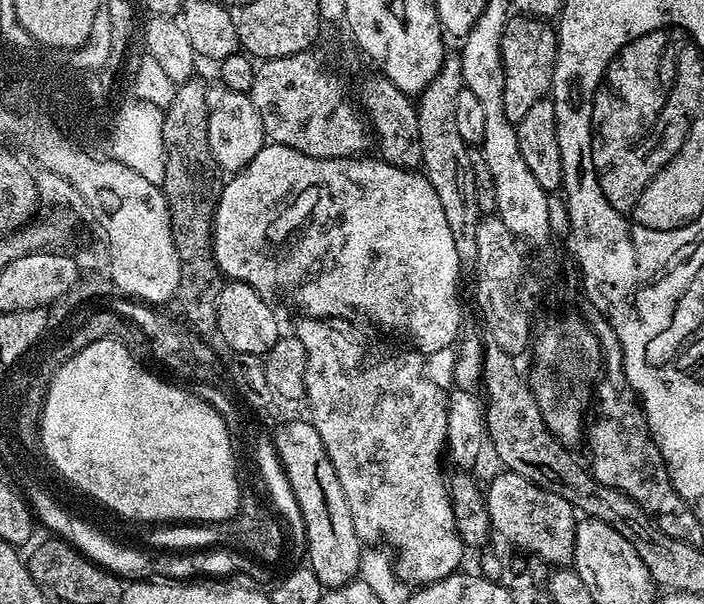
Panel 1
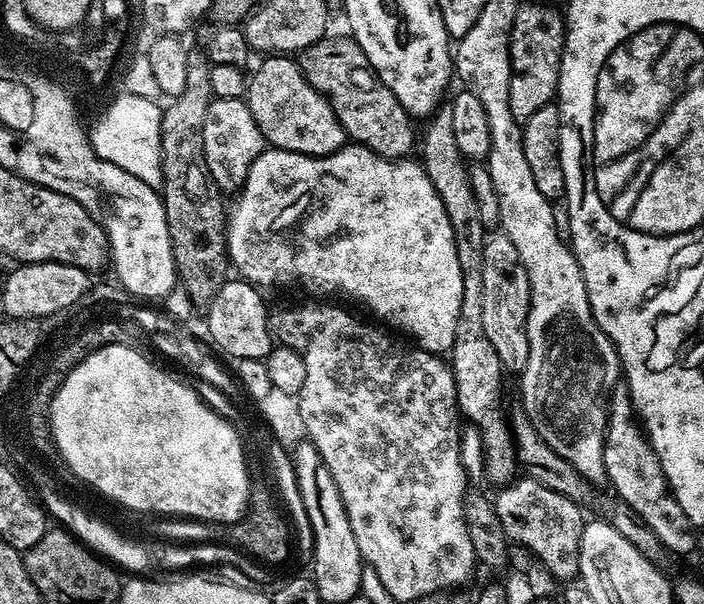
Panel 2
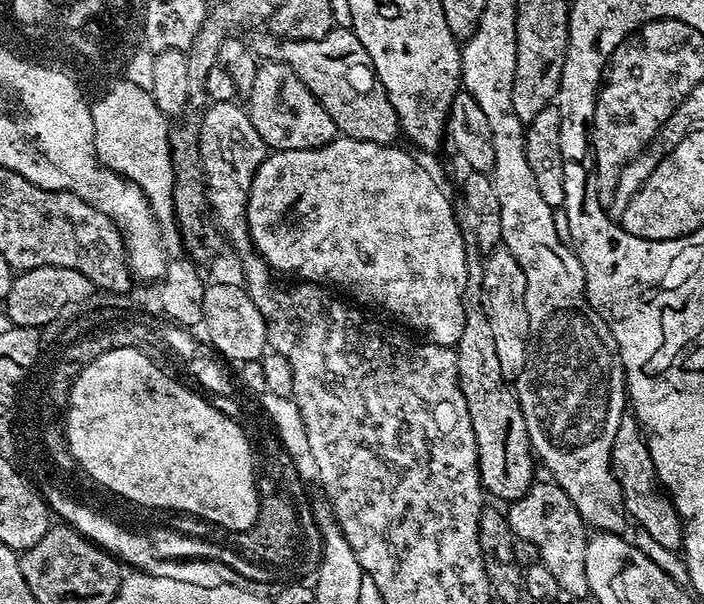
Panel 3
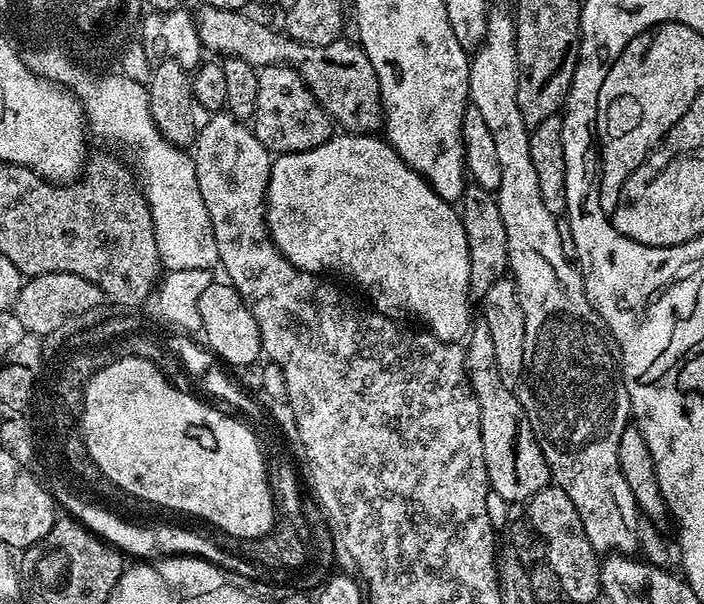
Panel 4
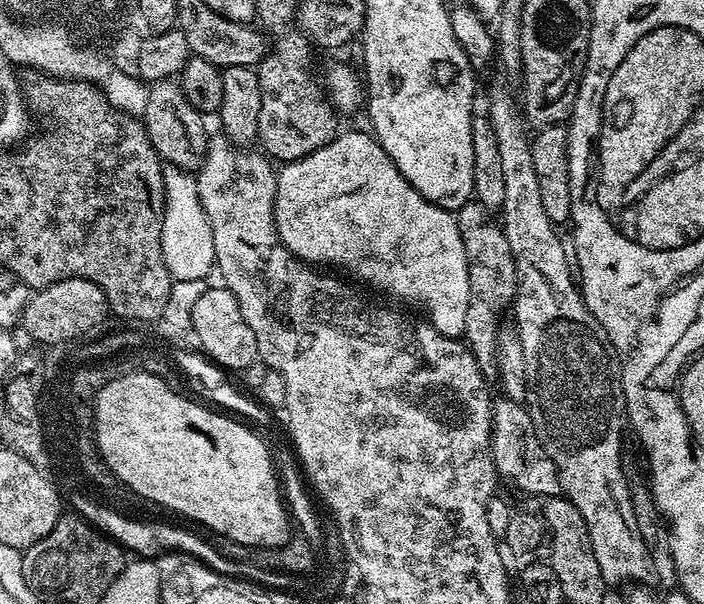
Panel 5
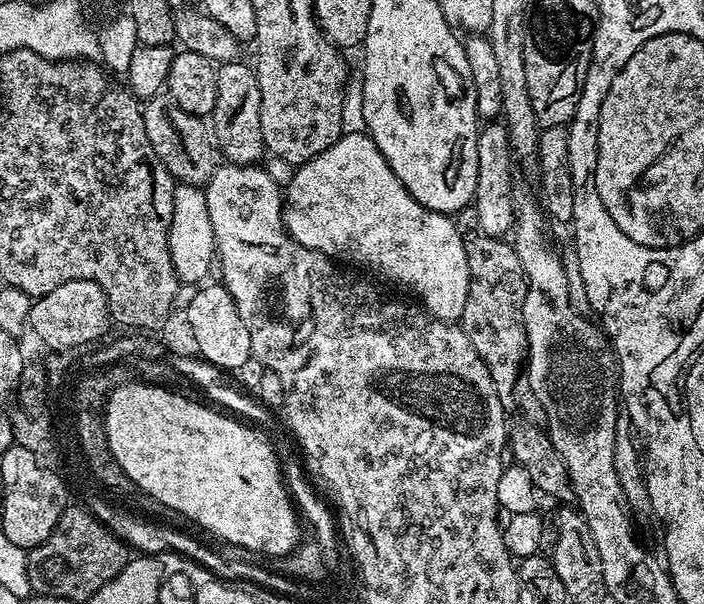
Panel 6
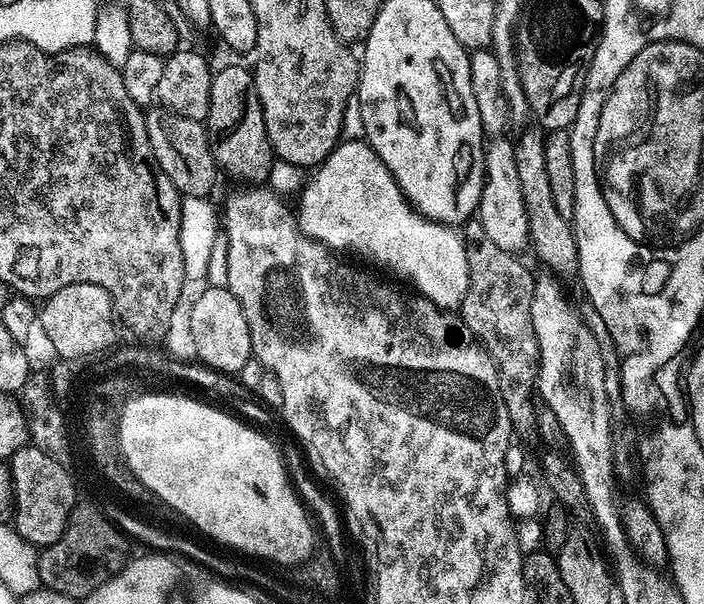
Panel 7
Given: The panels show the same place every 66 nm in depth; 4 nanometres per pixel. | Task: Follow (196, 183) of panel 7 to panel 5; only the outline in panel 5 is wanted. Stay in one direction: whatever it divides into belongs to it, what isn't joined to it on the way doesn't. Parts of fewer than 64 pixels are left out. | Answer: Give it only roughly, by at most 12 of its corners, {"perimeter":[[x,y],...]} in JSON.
{"perimeter":[[175,79],[148,84],[144,133],[167,165],[195,173],[205,117]]}

